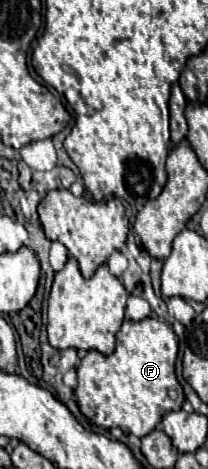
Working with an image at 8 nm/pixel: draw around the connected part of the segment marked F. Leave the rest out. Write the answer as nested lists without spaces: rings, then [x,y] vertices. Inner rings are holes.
[[[147,317],[143,321],[125,321],[117,333],[117,347],[111,355],[89,351],[79,367],[79,385],[75,389],[81,415],[95,427],[119,427],[123,433],[145,437],[169,411],[179,411],[185,395],[175,377],[177,337],[165,321]]]

